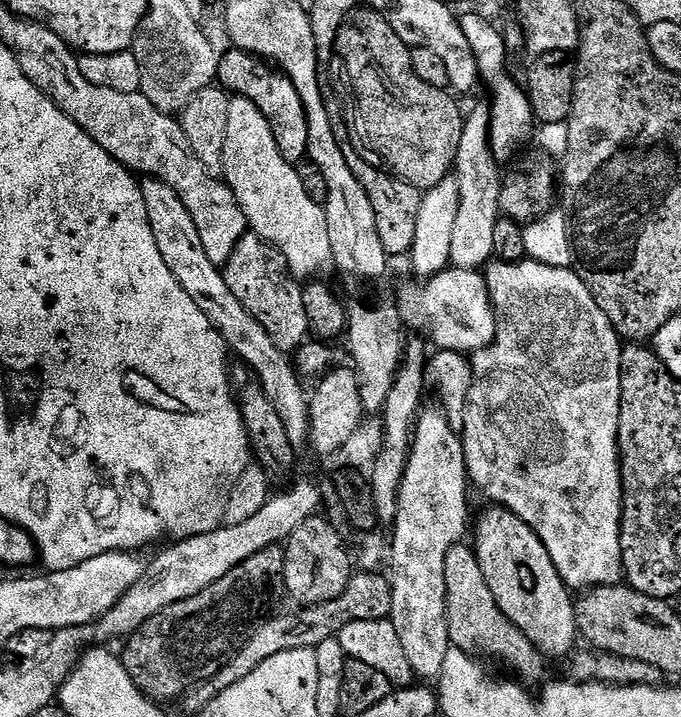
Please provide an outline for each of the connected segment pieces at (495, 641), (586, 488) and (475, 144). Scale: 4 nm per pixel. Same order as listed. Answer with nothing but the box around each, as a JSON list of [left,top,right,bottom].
[[446,542,545,682],[462,258,624,590],[450,107,501,269]]

